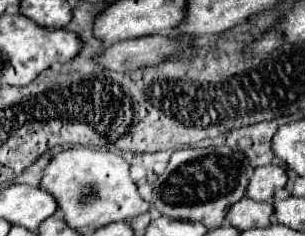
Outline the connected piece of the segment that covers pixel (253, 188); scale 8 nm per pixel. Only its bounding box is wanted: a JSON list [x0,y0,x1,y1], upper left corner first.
[247,165,287,201]

